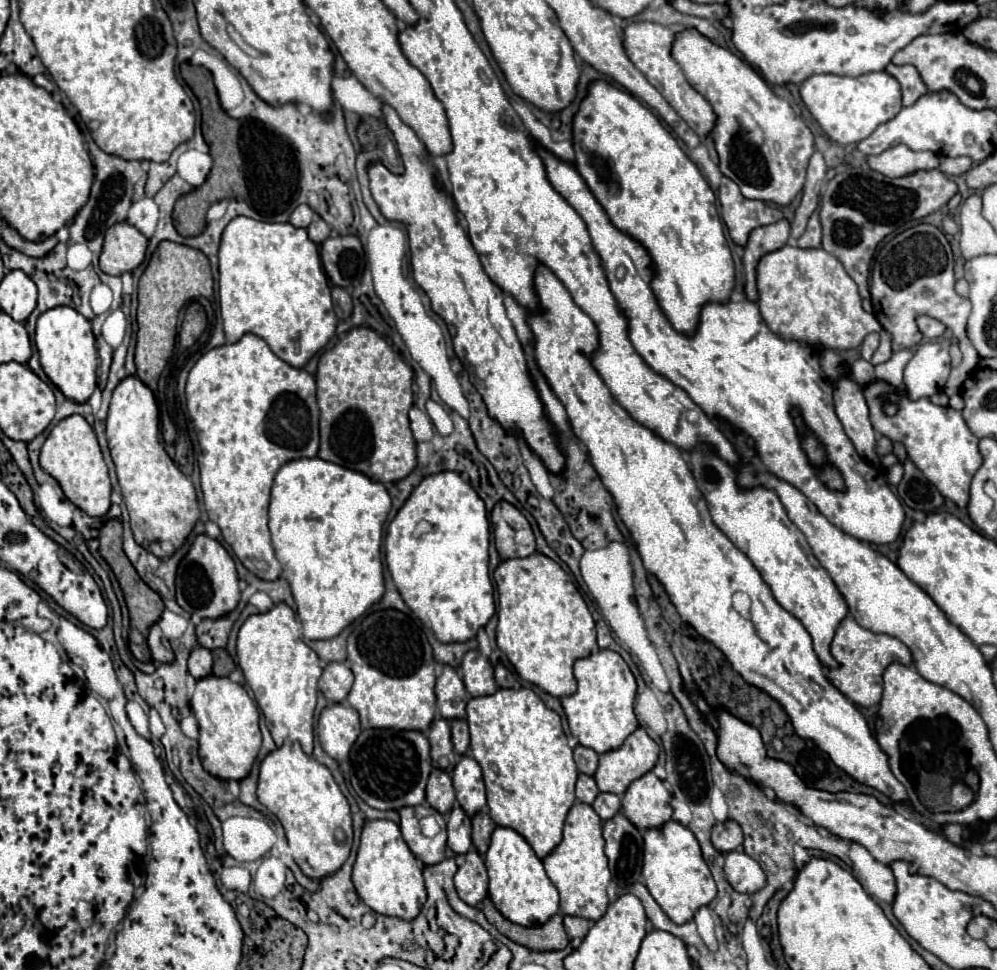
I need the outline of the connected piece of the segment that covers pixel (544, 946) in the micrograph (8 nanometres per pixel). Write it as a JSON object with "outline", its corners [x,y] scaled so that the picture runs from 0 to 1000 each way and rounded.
{"outline":[[[487,925],[481,931],[481,937],[485,939],[487,947],[499,958],[504,960],[510,968],[532,976],[536,980],[556,980],[556,978],[566,978],[572,972],[572,966],[568,964],[566,956],[564,956],[564,943],[556,943],[552,945],[546,954],[538,954],[538,956],[524,956],[518,954],[514,949],[510,949],[497,935],[495,931]]]}

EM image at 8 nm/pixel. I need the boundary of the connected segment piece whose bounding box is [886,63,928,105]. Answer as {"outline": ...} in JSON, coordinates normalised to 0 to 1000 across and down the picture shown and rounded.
{"outline":[[[893,65],[889,69],[889,73],[895,79],[899,79],[901,86],[905,88],[905,106],[907,108],[915,108],[921,100],[925,100],[931,94],[917,67],[897,67],[897,65]]]}

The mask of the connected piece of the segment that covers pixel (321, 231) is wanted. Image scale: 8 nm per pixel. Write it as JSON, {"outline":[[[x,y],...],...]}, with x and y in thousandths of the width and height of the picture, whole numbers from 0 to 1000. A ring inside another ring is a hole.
{"outline":[[[315,224],[315,230],[311,230],[311,234],[309,234],[307,238],[309,238],[309,244],[311,244],[315,251],[319,251],[319,253],[333,240],[331,232],[329,232],[325,226],[321,226],[321,224]]]}

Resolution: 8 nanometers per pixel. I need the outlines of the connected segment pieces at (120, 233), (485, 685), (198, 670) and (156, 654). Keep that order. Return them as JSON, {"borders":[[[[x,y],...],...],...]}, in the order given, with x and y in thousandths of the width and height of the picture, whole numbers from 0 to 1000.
{"borders":[[[[122,228],[106,238],[100,277],[108,284],[122,284],[134,279],[146,265],[148,246],[130,230]]],[[[471,669],[465,675],[461,692],[463,692],[465,706],[467,706],[467,710],[469,710],[469,714],[473,719],[491,716],[491,714],[495,714],[499,710],[493,686],[479,669]]],[[[197,665],[189,679],[189,692],[195,700],[203,700],[211,696],[213,694],[213,671],[203,665]]],[[[154,642],[150,646],[150,653],[148,653],[148,667],[152,671],[152,679],[156,684],[169,684],[175,679],[175,673],[173,673],[173,667],[171,667],[171,661],[164,657],[162,648],[158,642]]]]}

